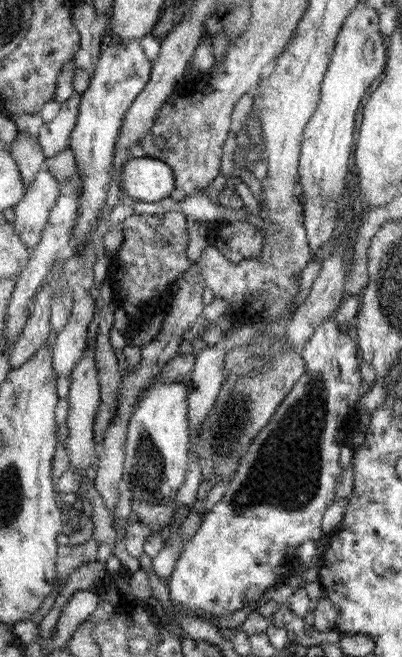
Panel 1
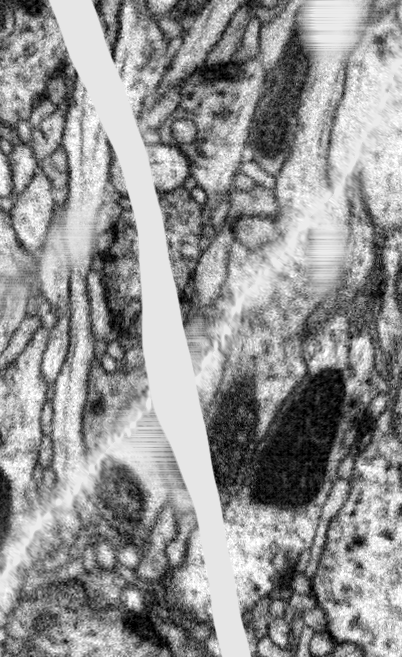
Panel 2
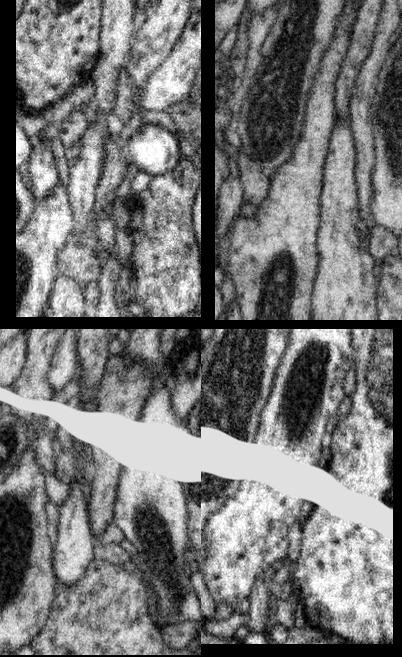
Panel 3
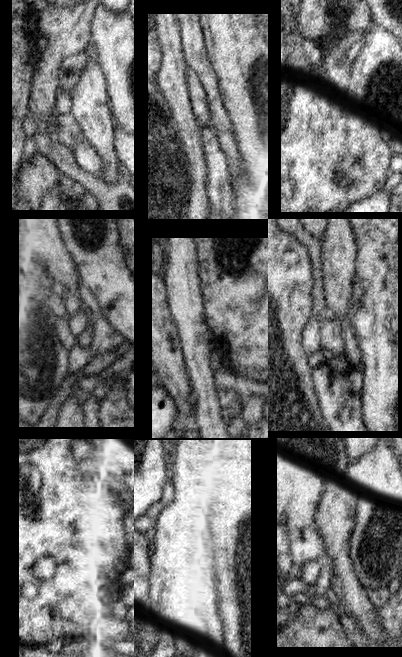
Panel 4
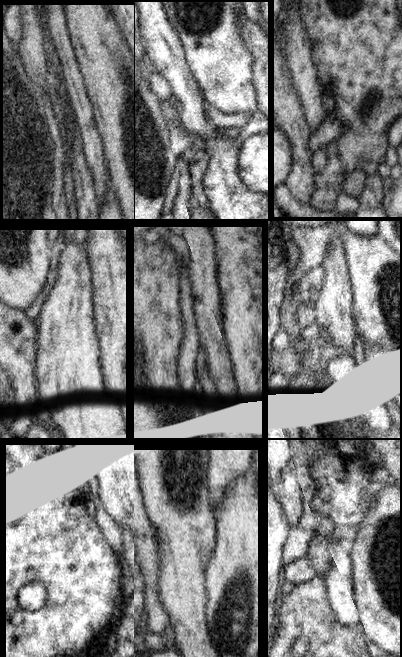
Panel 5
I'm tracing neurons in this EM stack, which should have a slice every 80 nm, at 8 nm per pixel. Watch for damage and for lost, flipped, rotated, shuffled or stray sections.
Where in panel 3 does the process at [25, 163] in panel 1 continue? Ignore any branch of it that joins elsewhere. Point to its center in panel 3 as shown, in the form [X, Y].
[43, 171]

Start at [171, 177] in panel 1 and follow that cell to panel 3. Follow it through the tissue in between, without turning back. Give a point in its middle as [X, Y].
[152, 150]

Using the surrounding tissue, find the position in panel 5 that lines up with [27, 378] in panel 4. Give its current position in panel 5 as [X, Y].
[142, 174]

